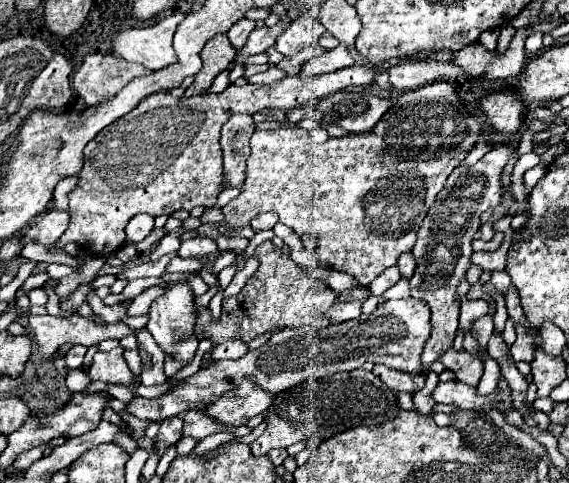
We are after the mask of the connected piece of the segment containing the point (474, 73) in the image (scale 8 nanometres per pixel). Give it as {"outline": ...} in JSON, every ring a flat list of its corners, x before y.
{"outline":[[534,25,520,27,504,55,494,55,486,51,482,45,470,45,456,53,454,63,460,65,470,77,486,77,486,79,514,79,524,69,524,39,528,29]]}

